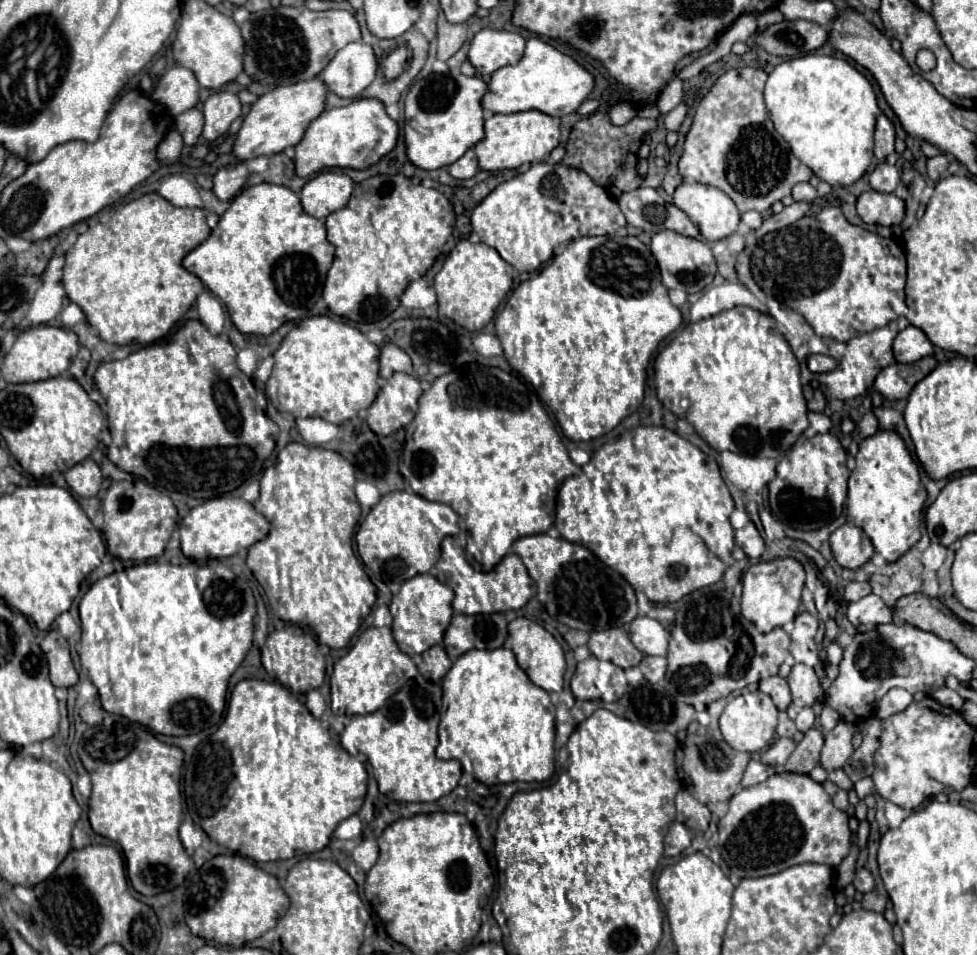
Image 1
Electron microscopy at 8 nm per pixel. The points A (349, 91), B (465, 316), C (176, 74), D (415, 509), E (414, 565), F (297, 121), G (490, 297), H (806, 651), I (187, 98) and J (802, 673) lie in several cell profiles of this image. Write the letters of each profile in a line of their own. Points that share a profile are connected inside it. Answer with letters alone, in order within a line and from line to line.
A
B G
C I
D E
F
H
J

